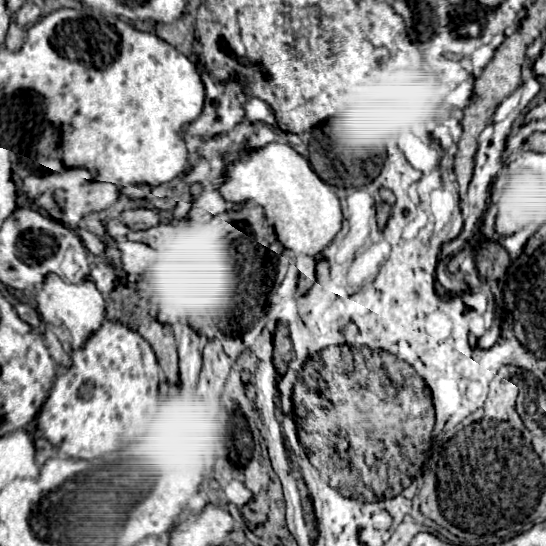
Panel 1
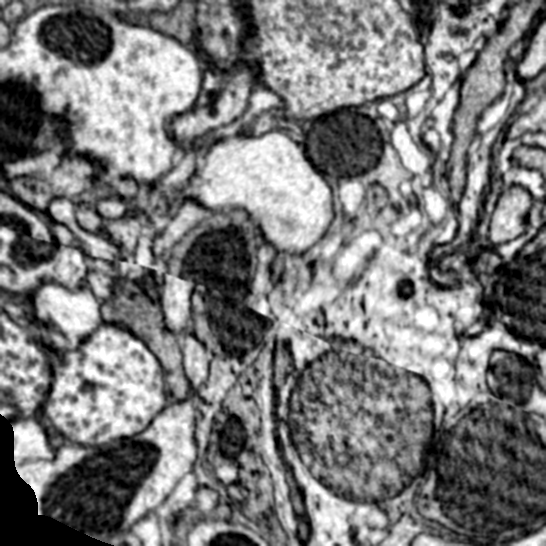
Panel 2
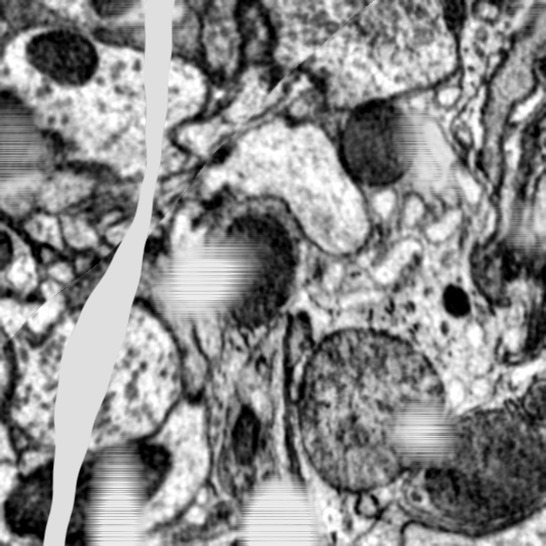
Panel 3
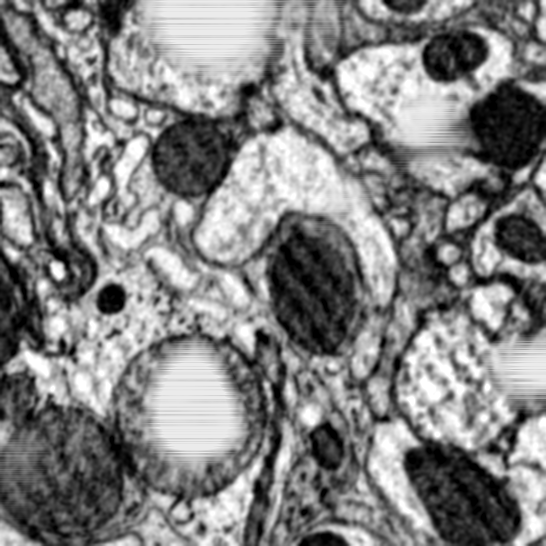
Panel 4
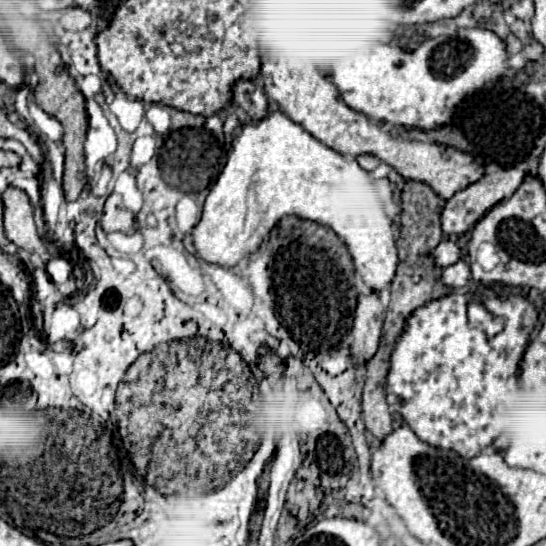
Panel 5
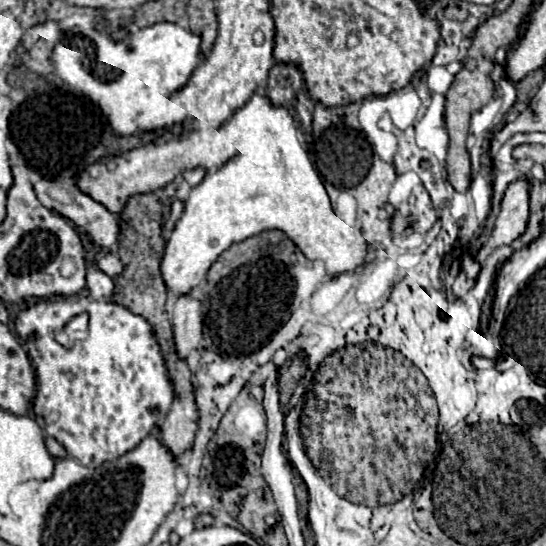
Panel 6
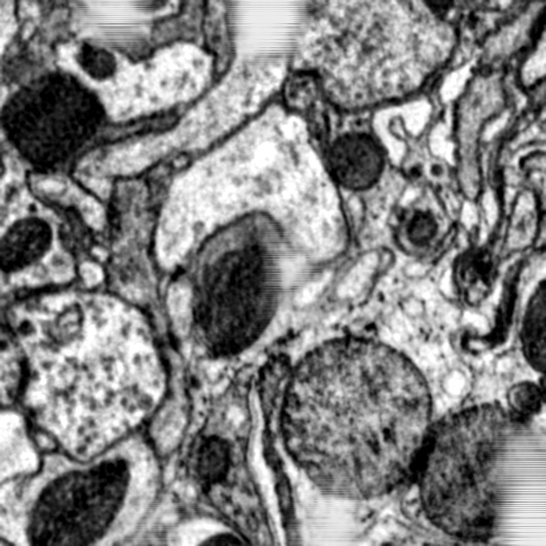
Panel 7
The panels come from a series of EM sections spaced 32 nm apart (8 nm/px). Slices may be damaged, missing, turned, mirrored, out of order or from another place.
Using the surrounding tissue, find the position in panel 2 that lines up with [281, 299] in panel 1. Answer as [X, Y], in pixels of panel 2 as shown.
[254, 297]

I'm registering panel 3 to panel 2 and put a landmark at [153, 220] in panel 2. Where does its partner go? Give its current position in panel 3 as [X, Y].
[189, 199]

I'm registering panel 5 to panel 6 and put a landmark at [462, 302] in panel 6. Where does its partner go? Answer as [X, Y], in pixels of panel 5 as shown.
[65, 304]

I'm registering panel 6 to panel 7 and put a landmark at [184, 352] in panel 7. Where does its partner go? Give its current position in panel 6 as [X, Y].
[192, 358]

